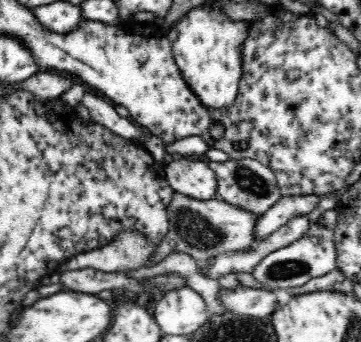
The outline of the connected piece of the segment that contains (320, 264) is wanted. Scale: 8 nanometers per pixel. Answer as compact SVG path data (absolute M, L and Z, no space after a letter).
M325 211L318 222L312 224L301 238L263 258L253 272L254 277L272 286L269 291L275 291L279 288L289 288L289 286L303 286L309 280L331 272L336 268L336 248L333 242L335 221L336 212Z

